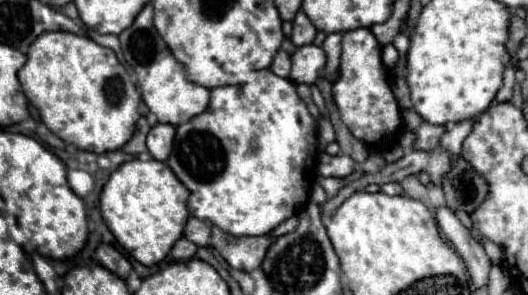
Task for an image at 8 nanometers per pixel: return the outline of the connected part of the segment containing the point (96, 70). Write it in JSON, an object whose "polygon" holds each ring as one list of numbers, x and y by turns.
{"polygon":[[46,31,30,45,26,57,26,65,18,71,20,85,54,135,92,153,116,151,130,141,140,117,140,93,112,49,84,35]]}

